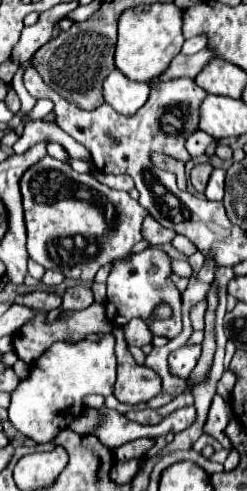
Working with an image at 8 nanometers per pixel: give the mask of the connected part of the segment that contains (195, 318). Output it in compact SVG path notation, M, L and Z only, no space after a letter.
M200 301L196 307L192 307L190 317L194 329L204 329L204 313L206 313L206 301Z

